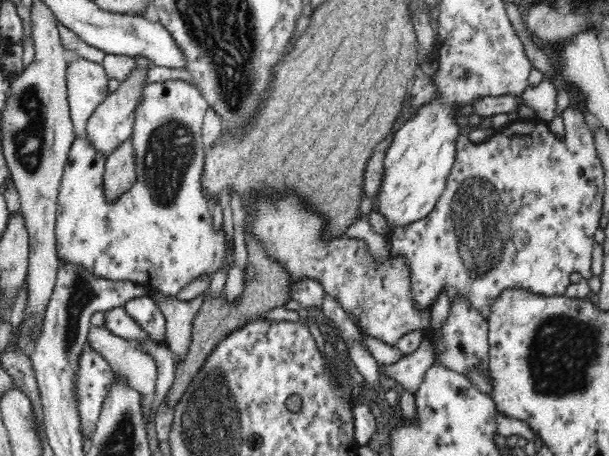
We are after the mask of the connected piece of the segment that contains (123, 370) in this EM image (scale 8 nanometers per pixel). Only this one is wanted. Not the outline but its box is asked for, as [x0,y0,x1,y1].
[87,325,156,415]

